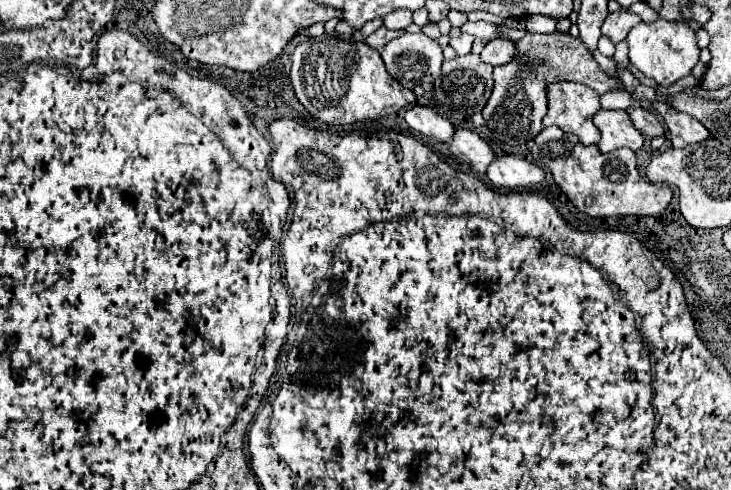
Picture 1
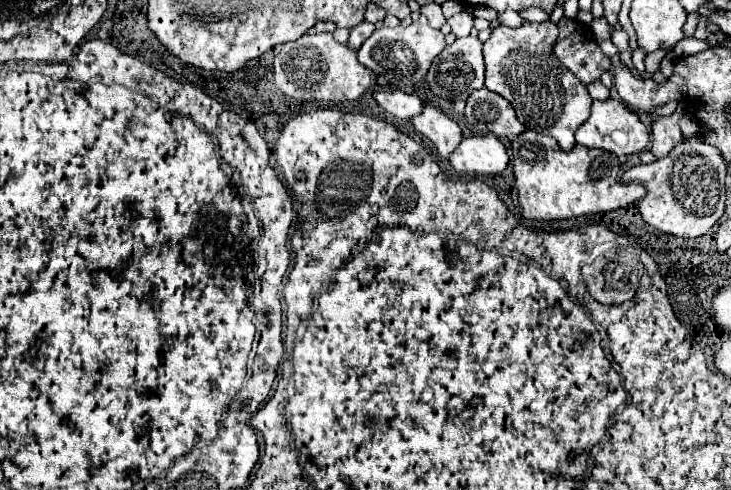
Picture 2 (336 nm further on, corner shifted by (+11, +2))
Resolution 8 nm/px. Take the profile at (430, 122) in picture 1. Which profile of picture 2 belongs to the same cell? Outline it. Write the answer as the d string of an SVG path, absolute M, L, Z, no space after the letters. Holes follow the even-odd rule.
M375 91L373 97L379 107L383 107L387 113L391 113L397 119L411 119L413 115L419 115L423 107L423 101L413 93Z

